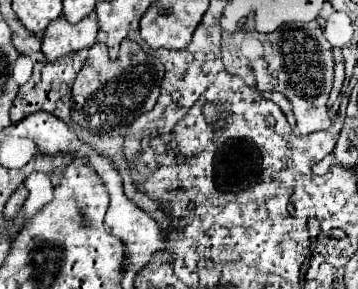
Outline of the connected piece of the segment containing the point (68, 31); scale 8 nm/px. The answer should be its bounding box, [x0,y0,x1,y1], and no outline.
[42,18,98,60]

